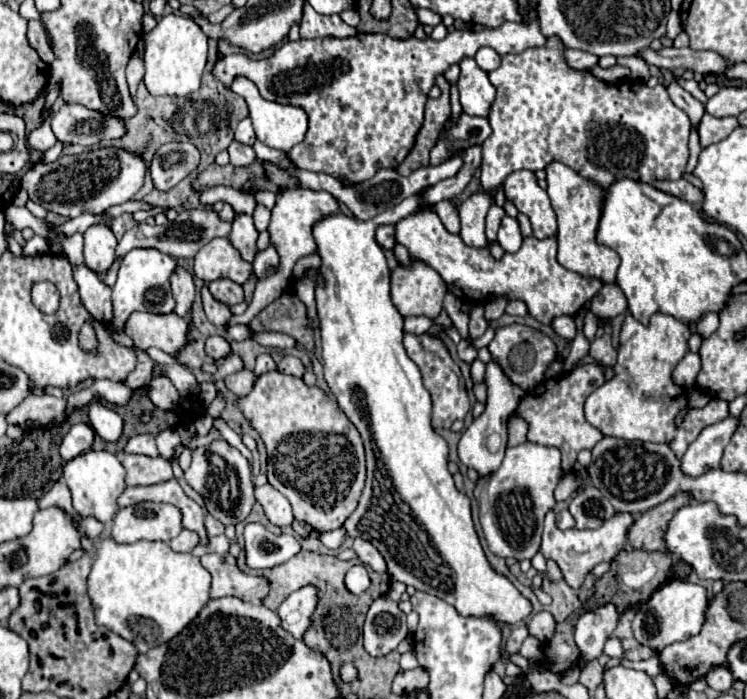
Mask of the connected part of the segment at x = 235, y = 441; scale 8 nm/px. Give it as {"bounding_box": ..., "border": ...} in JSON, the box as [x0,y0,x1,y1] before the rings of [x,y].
{"bounding_box":[215,418,253,464],"border":[[[215,418],[215,426],[221,430],[221,434],[223,434],[223,438],[233,446],[233,448],[237,448],[251,464],[253,464],[253,454],[251,454],[251,450],[243,444],[243,440],[241,440],[241,436],[237,434],[237,432],[233,432],[227,424],[225,424],[225,420],[221,420],[221,418]]]}

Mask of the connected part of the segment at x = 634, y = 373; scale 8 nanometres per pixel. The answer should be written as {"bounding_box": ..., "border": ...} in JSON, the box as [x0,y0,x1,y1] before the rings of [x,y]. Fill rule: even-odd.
{"bounding_box":[585,314,729,458],"border":[[[631,314],[621,330],[621,346],[615,364],[615,378],[605,382],[585,400],[585,418],[599,428],[605,436],[641,442],[665,442],[677,458],[685,454],[685,448],[699,436],[699,432],[729,416],[725,400],[711,400],[701,410],[689,410],[681,426],[675,426],[675,416],[687,404],[683,388],[673,384],[671,372],[679,360],[689,352],[689,326],[665,316],[655,314],[649,326],[639,324]]]}

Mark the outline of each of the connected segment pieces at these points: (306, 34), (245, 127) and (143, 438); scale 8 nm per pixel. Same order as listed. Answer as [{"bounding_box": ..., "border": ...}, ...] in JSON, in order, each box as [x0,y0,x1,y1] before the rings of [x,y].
[{"bounding_box":[299,2,357,38],"border":[[[307,2],[303,4],[303,16],[299,24],[301,38],[349,38],[357,34],[357,30],[353,26],[347,26],[339,16],[321,16]]]},{"bounding_box":[235,118,253,144],"border":[[[243,118],[239,124],[237,124],[237,130],[235,130],[235,138],[243,144],[253,144],[253,124],[251,124],[251,118]]]},{"bounding_box":[125,434,159,456],"border":[[[139,434],[139,436],[133,436],[127,446],[125,446],[125,452],[129,454],[145,454],[145,456],[159,456],[157,452],[157,444],[155,444],[155,436],[153,434]]]}]

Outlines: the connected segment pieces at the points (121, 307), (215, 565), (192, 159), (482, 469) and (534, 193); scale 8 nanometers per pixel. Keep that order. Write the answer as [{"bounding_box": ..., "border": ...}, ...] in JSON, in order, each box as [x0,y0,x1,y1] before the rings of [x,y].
[{"bounding_box":[113,248,177,328],"border":[[[135,248],[121,260],[117,282],[113,286],[113,320],[115,328],[123,328],[129,314],[135,310],[153,312],[153,314],[167,314],[173,310],[175,300],[171,296],[169,278],[177,268],[177,260],[169,254],[159,252],[157,248]]]},{"bounding_box":[201,554,269,602],"border":[[[205,554],[201,556],[203,568],[211,574],[211,598],[237,596],[243,602],[261,602],[269,594],[269,580],[263,576],[247,576],[237,568],[237,560],[229,560],[229,554]]]},{"bounding_box":[151,142,199,190],"border":[[[189,142],[163,144],[151,160],[155,188],[169,190],[199,166],[199,150]]]},{"bounding_box":[459,360,525,476],"border":[[[491,360],[487,362],[485,368],[485,384],[487,384],[487,404],[485,404],[485,412],[473,420],[473,424],[463,432],[461,442],[459,442],[459,458],[465,466],[475,468],[481,476],[495,472],[503,460],[503,452],[507,446],[507,418],[517,410],[519,402],[525,398],[525,390],[515,386],[505,372],[501,370],[501,366]]]},{"bounding_box":[505,170,557,238],"border":[[[531,170],[513,172],[505,180],[505,198],[515,204],[515,208],[529,216],[535,238],[553,236],[557,232],[555,212],[551,208],[547,192],[537,184],[537,176]]]}]

